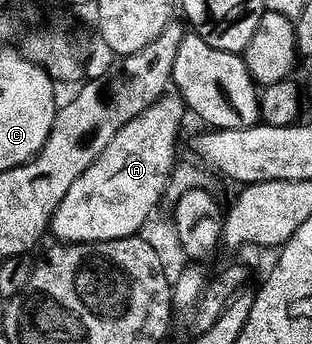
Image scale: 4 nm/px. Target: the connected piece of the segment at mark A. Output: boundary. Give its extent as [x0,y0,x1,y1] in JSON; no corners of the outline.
[49,94,186,243]

